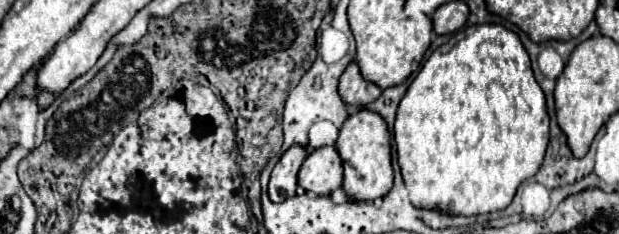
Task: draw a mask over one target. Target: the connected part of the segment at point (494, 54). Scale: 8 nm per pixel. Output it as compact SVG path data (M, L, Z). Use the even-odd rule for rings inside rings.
M473 24L473 26L465 26L459 32L455 32L449 38L449 42L439 46L429 56L429 60L423 64L421 72L411 82L405 98L399 104L393 134L395 134L395 142L397 142L397 154L399 154L403 180L405 180L405 186L409 190L409 198L411 198L413 206L417 206L417 208L439 208L447 214L463 214L463 216L487 214L487 212L507 208L511 204L519 184L523 180L535 176L537 170L541 168L545 152L547 152L547 144L549 144L549 114L547 114L545 94L543 94L541 86L537 84L537 80L533 76L529 54L523 48L519 36L513 30L507 30L501 24Z

